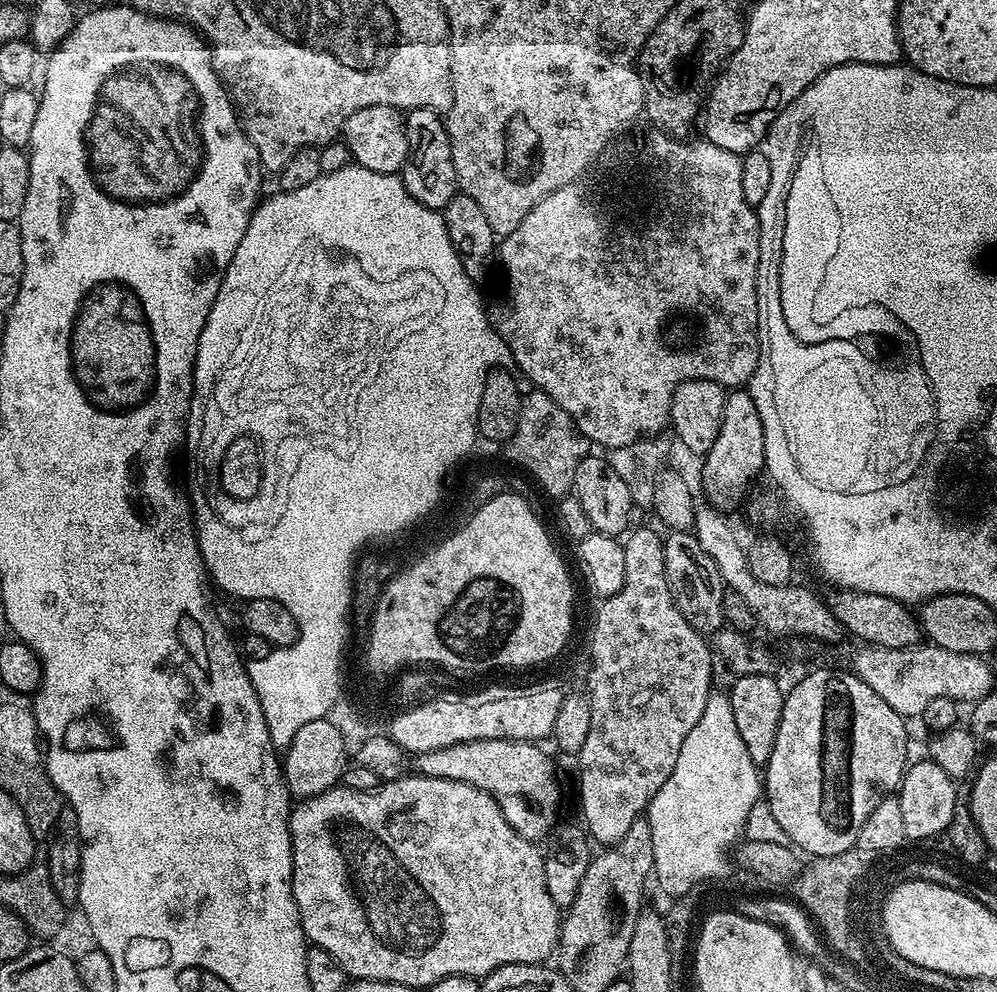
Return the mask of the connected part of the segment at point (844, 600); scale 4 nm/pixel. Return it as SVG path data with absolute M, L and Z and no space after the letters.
M847 590L833 591L826 603L832 610L832 617L837 620L841 629L852 636L857 636L864 646L902 650L914 648L921 643L922 629L917 613L909 605L894 598L886 598L882 594L869 592L850 592Z

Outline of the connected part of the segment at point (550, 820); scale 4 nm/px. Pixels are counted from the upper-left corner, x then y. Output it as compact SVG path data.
M479 740L478 742L462 742L449 748L439 748L419 753L419 775L430 778L446 778L461 780L470 786L488 792L496 801L510 826L522 838L533 842L545 839L557 827L556 811L560 808L560 780L556 777L556 768L552 760L543 752L541 745L526 740Z

